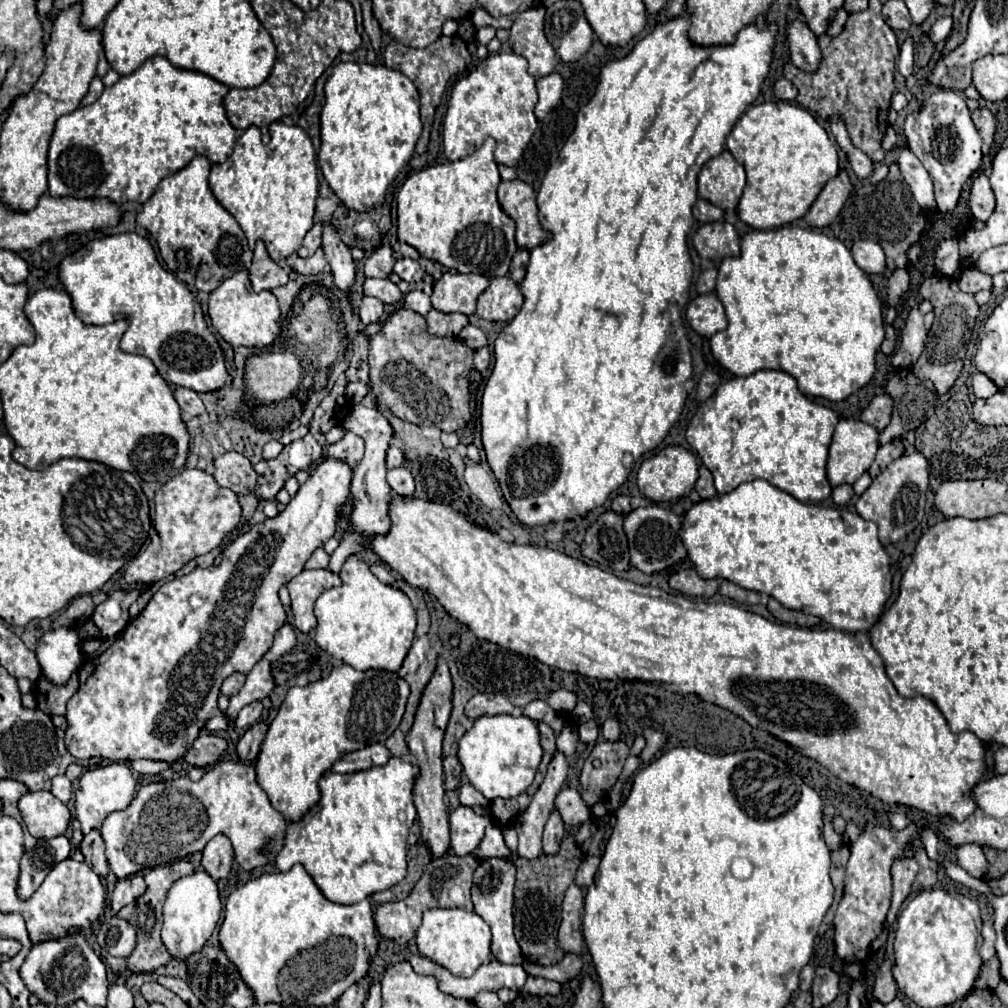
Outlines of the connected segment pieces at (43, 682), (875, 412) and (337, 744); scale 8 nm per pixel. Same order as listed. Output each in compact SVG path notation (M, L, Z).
M72 674L70 682L66 686L56 686L52 682L48 682L44 676L40 676L36 680L36 688L34 688L34 696L36 696L36 704L42 712L54 716L54 714L64 714L66 712L66 704L72 698L72 694L78 690L78 676Z
M886 394L874 396L872 402L862 410L860 420L866 424L872 424L878 428L878 432L882 432L888 422L890 422L890 412L892 412L892 400Z
M348 664L332 668L332 672L318 682L310 682L302 688L300 686L290 688L286 700L282 702L276 718L268 728L268 734L260 748L260 756L256 760L256 780L268 794L272 806L278 812L282 812L288 822L300 820L320 800L320 790L318 790L320 776L326 770L330 770L330 766L336 760L340 760L344 754L360 750L370 744L386 742L386 738L398 728L402 720L408 696L410 696L410 686L396 672L386 672L386 670L358 672Z

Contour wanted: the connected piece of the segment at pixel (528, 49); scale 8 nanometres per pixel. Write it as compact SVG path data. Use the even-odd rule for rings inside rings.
M544 6L520 12L510 28L510 46L528 60L528 74L548 76L558 66L558 56L544 36Z

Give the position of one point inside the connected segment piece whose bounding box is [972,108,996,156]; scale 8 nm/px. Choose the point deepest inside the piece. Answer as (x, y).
(983, 118)

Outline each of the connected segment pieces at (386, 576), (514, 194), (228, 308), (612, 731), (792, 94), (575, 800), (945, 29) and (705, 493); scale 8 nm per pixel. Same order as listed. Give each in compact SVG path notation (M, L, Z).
M372 564L370 566L370 572L380 580L380 582L384 582L384 584L392 584L396 578L394 578L394 574L390 572L390 570L386 570L382 564Z
M502 180L498 186L498 202L504 212L516 222L516 242L520 248L534 248L550 236L540 226L536 192L522 180Z
M248 270L236 272L232 278L224 280L212 294L208 304L208 316L212 320L212 326L222 334L226 342L232 346L258 346L264 348L274 342L274 338L280 332L280 306L272 292L254 292Z
M606 720L604 726L602 726L602 736L610 742L616 742L620 740L620 728L618 728L618 722L616 720Z
M780 78L776 84L774 84L774 96L780 98L780 100L794 100L796 98L796 88L792 82L788 82L786 78Z
M572 788L560 790L560 794L556 796L556 810L560 812L564 824L574 828L588 822L592 816L592 810L586 806L578 790L572 790Z
M944 16L944 18L936 20L936 22L932 24L932 28L930 28L930 40L932 40L934 44L940 42L940 40L946 40L946 36L950 34L952 27L953 20L950 16Z
M700 466L700 476L696 480L696 492L700 494L702 500L708 500L708 498L714 498L716 496L716 488L714 488L714 480L712 480L712 474L708 472L706 466Z

